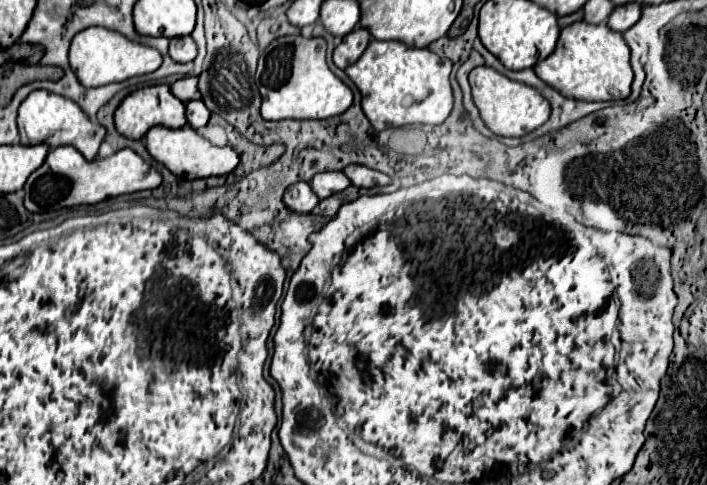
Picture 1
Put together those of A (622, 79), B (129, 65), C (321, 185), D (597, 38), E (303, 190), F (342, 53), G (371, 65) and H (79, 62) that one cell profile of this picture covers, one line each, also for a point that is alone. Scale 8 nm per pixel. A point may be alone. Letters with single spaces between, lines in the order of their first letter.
A D
B H
C
E
F
G

